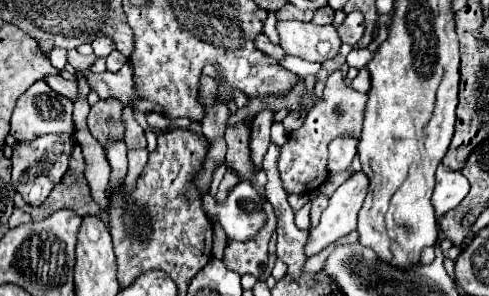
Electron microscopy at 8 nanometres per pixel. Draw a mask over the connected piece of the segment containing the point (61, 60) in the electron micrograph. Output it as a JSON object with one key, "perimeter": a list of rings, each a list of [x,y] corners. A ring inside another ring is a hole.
{"perimeter":[[[53,48],[50,55],[49,59],[51,61],[51,64],[59,69],[62,70],[67,64],[67,50],[63,48]]]}

